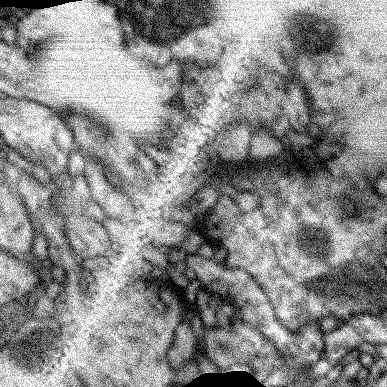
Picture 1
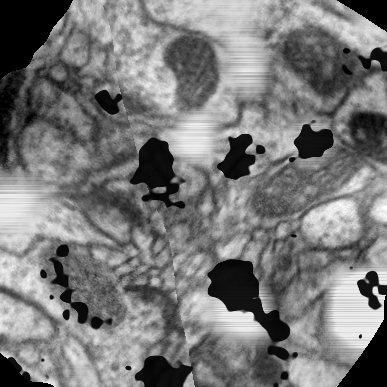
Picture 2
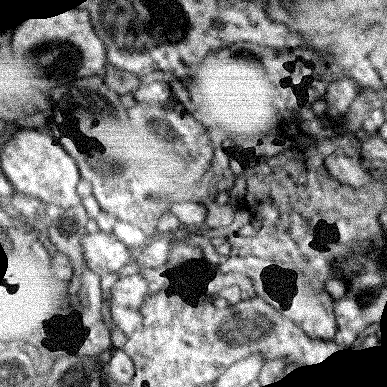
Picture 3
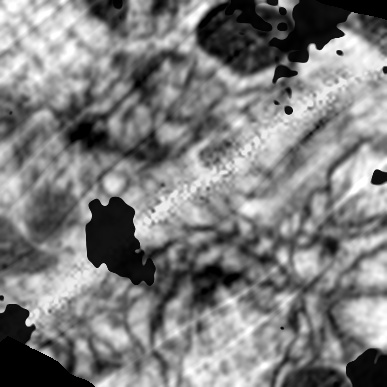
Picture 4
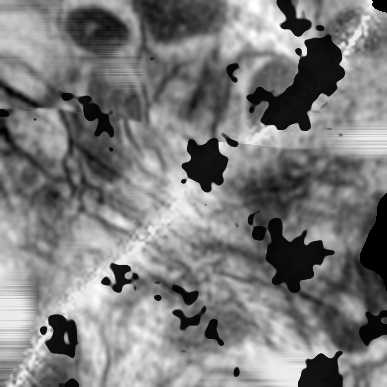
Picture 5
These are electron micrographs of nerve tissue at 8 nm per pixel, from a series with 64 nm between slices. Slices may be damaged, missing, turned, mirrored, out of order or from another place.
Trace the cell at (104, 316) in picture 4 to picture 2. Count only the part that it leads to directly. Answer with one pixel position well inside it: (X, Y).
(80, 360)

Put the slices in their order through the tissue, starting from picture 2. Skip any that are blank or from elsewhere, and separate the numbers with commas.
2, 5, 3, 1, 4

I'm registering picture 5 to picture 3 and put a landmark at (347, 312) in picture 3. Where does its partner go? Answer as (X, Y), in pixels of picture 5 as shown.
(325, 346)

